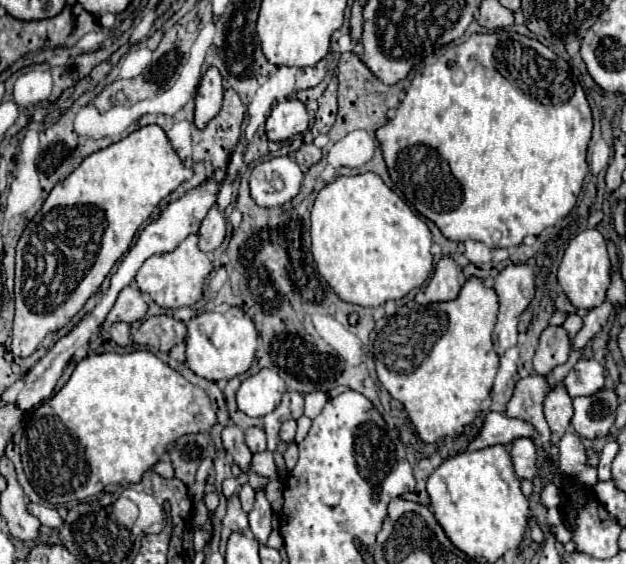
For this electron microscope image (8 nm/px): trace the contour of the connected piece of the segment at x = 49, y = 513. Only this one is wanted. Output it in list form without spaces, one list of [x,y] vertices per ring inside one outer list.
[[[30,501],[26,503],[26,507],[28,507],[28,511],[30,511],[34,517],[40,519],[42,525],[52,527],[52,529],[56,529],[56,527],[62,525],[62,519],[58,517],[56,509],[52,509],[52,507],[44,507],[44,505],[38,505],[38,503],[30,503]]]

